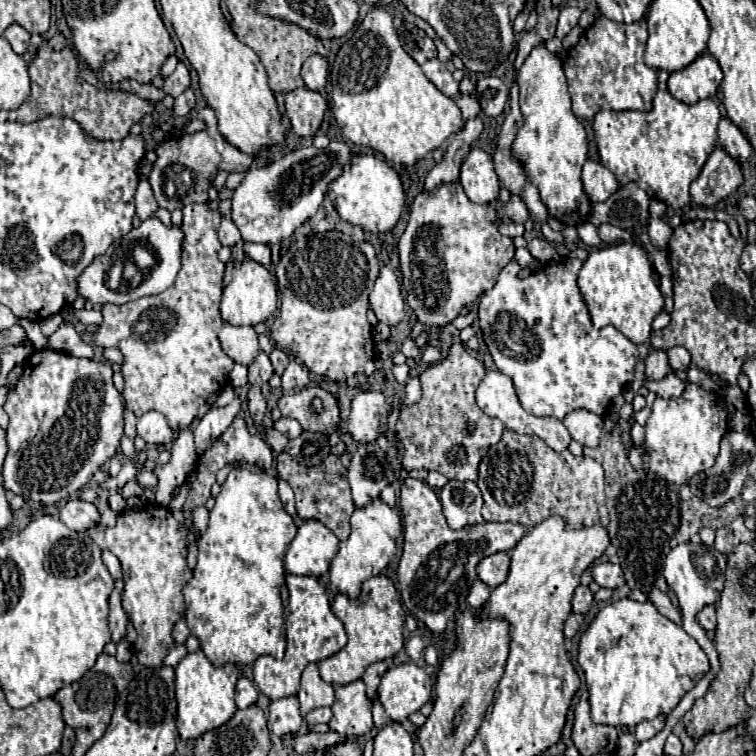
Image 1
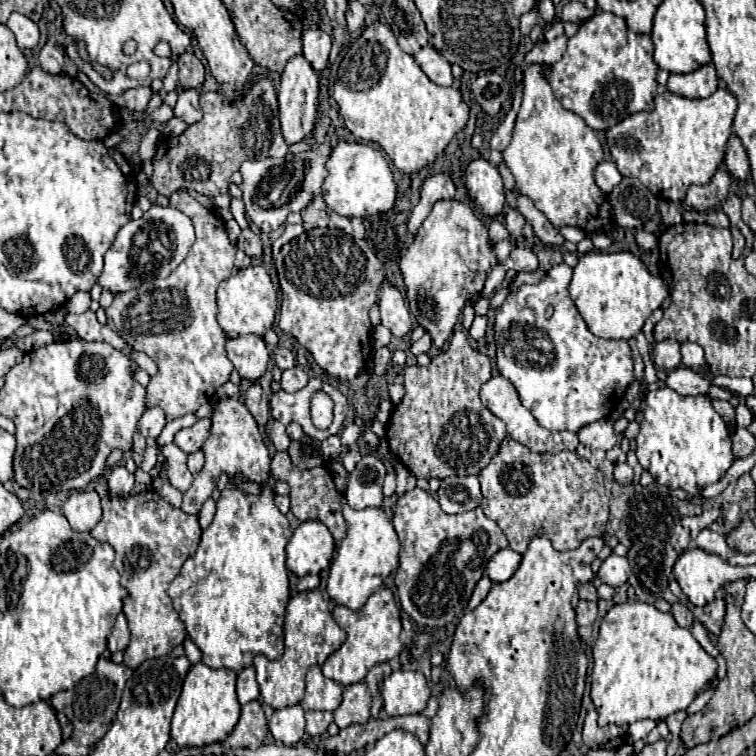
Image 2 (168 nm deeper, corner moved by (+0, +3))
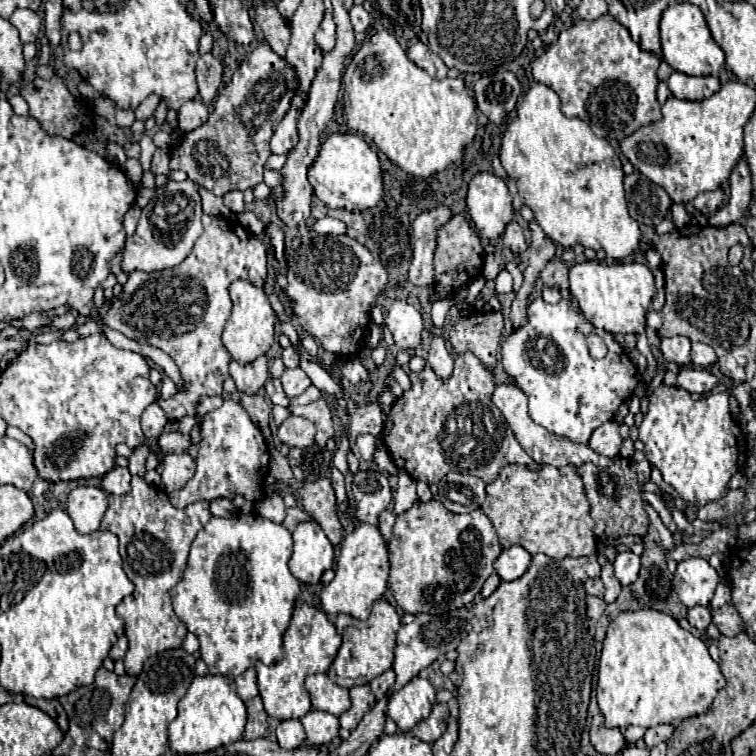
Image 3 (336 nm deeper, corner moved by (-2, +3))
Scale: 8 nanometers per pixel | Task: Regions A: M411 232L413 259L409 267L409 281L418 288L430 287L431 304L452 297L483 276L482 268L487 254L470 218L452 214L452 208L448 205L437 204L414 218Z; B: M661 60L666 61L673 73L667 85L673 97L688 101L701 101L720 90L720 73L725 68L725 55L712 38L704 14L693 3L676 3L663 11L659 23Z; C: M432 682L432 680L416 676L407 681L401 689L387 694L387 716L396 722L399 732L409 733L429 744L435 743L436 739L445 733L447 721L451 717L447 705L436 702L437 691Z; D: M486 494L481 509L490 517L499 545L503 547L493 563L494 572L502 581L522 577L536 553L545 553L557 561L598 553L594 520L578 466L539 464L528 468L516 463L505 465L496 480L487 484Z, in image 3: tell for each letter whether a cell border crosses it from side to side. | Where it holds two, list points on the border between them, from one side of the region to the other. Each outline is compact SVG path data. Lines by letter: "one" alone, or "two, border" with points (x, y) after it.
A: two, border (453, 214), (436, 231), (432, 259), (433, 280), (429, 286)
B: two, border (673, 72), (683, 72), (690, 75), (715, 74), (719, 76)
C: two, border (435, 701), (431, 706), (428, 716), (420, 720), (408, 732)
D: two, border (503, 549), (519, 544), (533, 555)

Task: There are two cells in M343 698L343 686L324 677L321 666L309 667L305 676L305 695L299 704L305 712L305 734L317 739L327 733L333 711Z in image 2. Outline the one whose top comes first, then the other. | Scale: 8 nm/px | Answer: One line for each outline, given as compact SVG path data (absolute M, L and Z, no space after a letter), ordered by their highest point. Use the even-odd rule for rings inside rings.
M321 666L309 667L305 676L305 695L299 704L304 712L336 710L343 698L343 686L324 677Z
M308 711L305 712L305 734L317 739L320 735L327 733L328 725L333 722L331 711Z

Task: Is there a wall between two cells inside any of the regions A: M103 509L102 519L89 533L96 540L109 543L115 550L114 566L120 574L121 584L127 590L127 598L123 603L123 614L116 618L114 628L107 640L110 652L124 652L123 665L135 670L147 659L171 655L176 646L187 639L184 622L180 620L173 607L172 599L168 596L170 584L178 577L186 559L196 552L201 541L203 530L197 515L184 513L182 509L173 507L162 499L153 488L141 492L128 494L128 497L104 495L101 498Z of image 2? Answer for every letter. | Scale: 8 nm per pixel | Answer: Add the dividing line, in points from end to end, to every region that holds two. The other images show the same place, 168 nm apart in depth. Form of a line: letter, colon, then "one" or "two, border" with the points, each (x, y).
A: two, border (123, 613), (130, 633), (129, 641), (124, 651)

